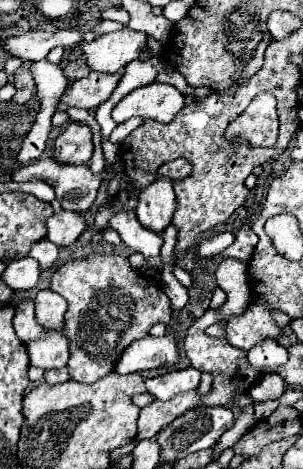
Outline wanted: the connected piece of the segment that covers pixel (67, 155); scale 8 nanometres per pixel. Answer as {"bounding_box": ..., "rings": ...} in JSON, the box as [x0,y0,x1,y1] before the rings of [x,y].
{"bounding_box":[54,122,92,164],"rings":[[[70,122],[58,136],[54,158],[64,164],[86,164],[92,156],[92,130],[86,122]]]}

